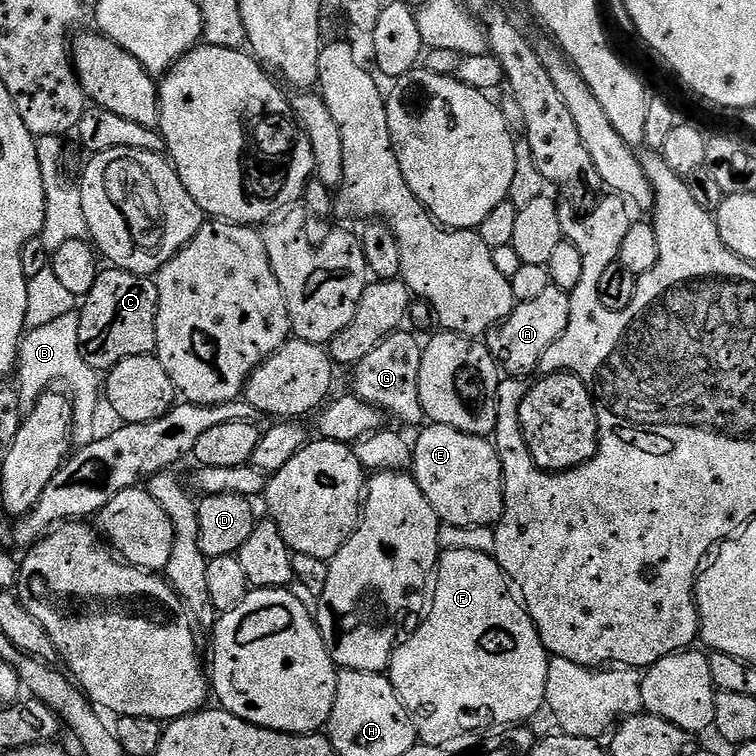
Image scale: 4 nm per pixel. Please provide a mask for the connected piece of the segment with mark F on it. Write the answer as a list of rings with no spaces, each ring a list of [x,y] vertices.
[[[478,550],[441,551],[435,584],[432,596],[430,592],[428,617],[405,644],[403,641],[393,651],[392,662],[386,669],[398,698],[416,725],[419,743],[448,744],[463,732],[520,726],[531,716],[538,715],[540,708],[542,712],[550,654],[540,641],[527,608],[514,595],[495,555],[487,556]]]

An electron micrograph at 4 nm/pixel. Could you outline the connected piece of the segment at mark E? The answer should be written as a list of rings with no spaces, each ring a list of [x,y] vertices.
[[[429,423],[419,432],[420,437],[414,440],[410,472],[441,521],[454,526],[487,528],[499,524],[504,513],[504,475],[495,443],[441,424]]]

